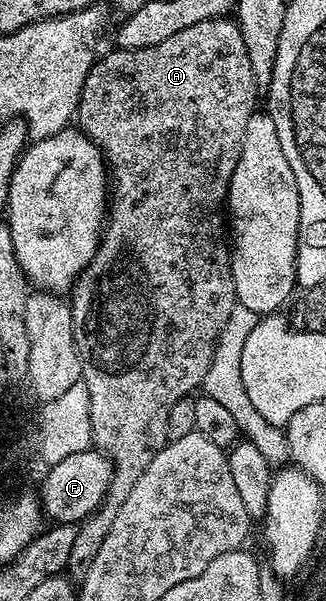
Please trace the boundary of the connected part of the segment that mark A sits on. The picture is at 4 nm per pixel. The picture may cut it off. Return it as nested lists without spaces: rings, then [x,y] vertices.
[[[228,16],[210,18],[206,22],[194,22],[194,26],[178,30],[178,34],[158,42],[158,46],[116,48],[111,51],[105,56],[103,53],[92,65],[90,74],[86,74],[86,82],[82,86],[80,104],[76,108],[75,115],[80,131],[86,133],[104,153],[104,163],[110,177],[110,199],[106,205],[102,235],[97,243],[94,258],[90,258],[88,267],[81,276],[76,277],[76,283],[70,289],[70,297],[72,296],[70,307],[74,342],[80,359],[80,374],[86,390],[90,390],[92,442],[112,464],[110,486],[102,502],[85,520],[80,521],[74,534],[74,546],[70,546],[66,572],[76,582],[82,582],[86,574],[90,574],[94,558],[98,558],[98,550],[102,542],[106,542],[106,534],[110,534],[110,526],[114,526],[114,518],[118,518],[118,510],[122,510],[122,502],[126,502],[130,490],[134,490],[146,466],[154,462],[154,458],[168,443],[168,423],[170,410],[174,410],[174,402],[189,399],[203,385],[206,370],[210,370],[210,362],[214,358],[216,340],[222,334],[222,326],[226,326],[230,314],[238,307],[232,277],[232,257],[229,245],[226,243],[226,220],[222,215],[222,209],[228,199],[228,183],[234,174],[234,166],[238,166],[242,138],[246,138],[246,122],[250,122],[250,118],[258,111],[256,104],[258,89],[254,70],[250,70],[250,54],[246,54],[246,42],[242,38],[239,24]]]

